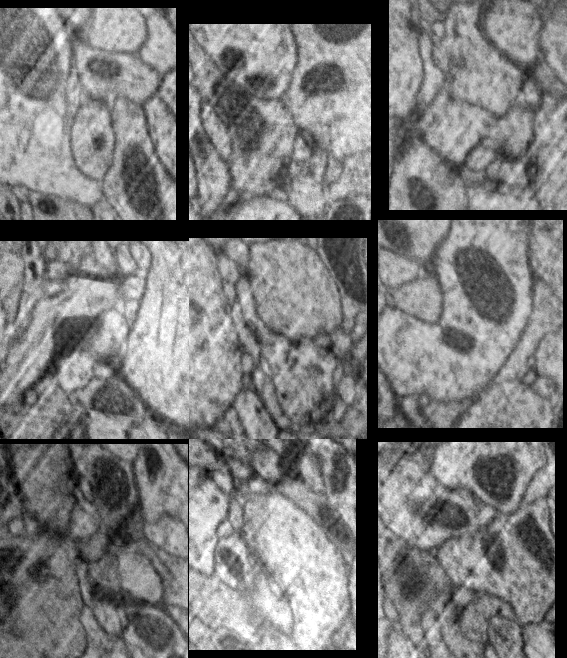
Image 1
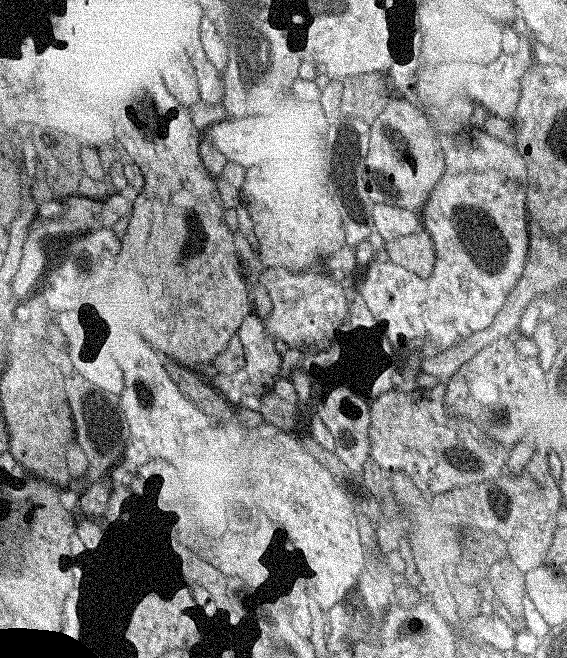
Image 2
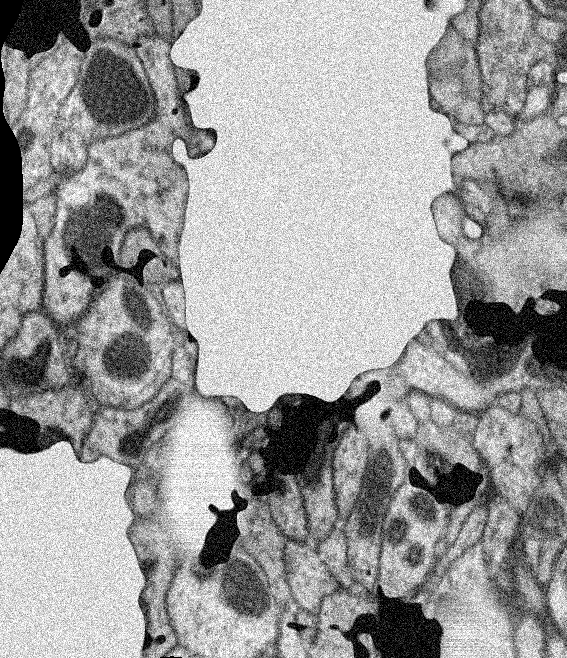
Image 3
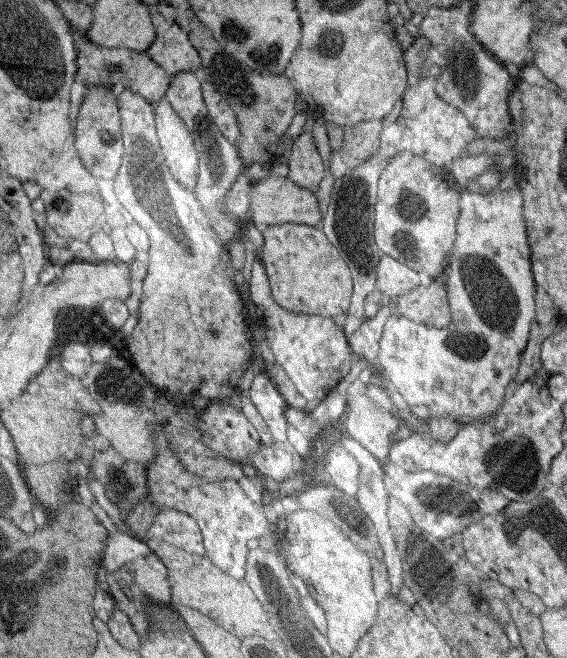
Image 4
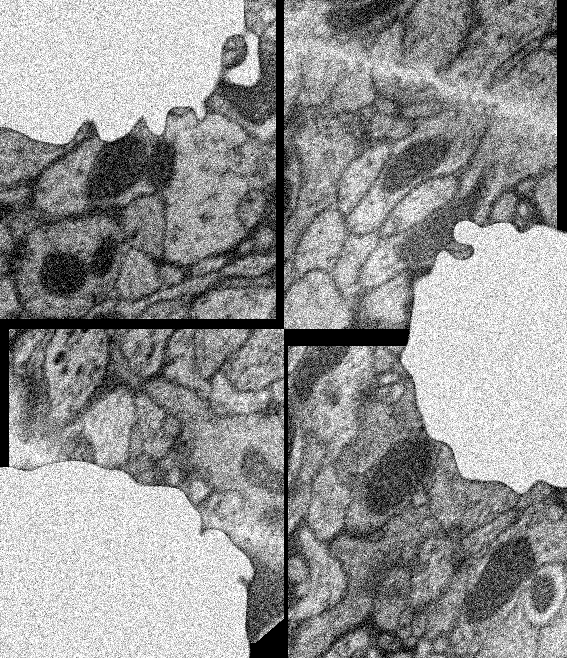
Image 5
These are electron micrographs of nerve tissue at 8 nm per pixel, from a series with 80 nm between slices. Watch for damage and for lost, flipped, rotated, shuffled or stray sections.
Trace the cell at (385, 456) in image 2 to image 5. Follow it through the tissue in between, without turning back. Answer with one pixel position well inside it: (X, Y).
(326, 518)

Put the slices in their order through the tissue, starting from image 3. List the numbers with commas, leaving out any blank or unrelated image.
3, 5, 4, 1, 2

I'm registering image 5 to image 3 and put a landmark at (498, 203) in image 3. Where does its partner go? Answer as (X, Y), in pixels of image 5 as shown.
(158, 441)

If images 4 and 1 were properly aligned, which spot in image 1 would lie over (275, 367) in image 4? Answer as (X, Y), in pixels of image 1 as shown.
(263, 385)

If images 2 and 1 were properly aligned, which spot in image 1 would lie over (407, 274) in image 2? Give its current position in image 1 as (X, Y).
(412, 318)

